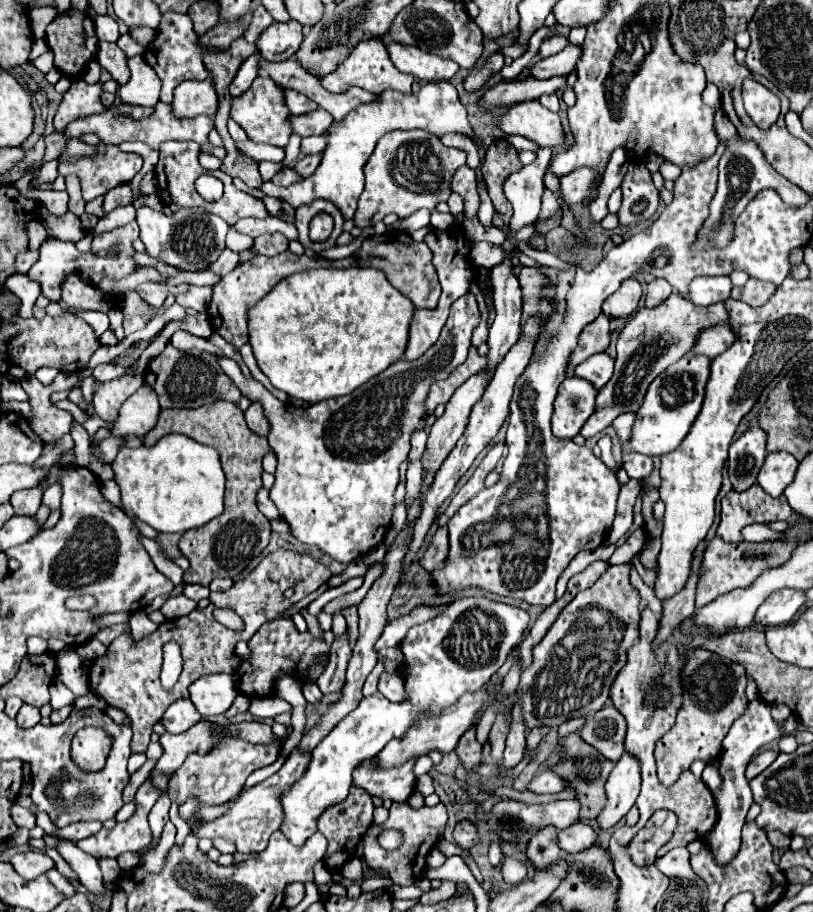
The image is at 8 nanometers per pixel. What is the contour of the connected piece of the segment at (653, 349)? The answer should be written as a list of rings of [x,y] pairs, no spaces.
[[[672,294],[666,302],[662,302],[656,308],[638,310],[638,314],[622,328],[618,336],[614,376],[598,392],[598,412],[590,416],[590,420],[586,422],[586,428],[582,428],[580,434],[584,438],[590,438],[602,432],[608,424],[612,424],[612,420],[620,412],[626,412],[626,410],[636,412],[644,400],[644,394],[650,382],[690,350],[690,344],[694,344],[694,336],[702,328],[726,322],[726,320],[728,320],[728,312],[722,302],[712,304],[712,306],[696,306],[688,298],[682,298],[680,294]]]

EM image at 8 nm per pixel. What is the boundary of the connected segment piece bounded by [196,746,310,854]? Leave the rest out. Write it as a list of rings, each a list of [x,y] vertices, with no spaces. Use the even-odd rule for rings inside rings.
[[[298,746],[290,752],[290,756],[286,758],[284,766],[270,778],[266,778],[264,782],[256,784],[254,788],[248,788],[244,790],[236,804],[220,818],[204,824],[202,828],[196,830],[196,834],[200,838],[210,838],[210,840],[216,840],[216,838],[224,838],[224,840],[230,840],[236,844],[236,850],[238,852],[244,852],[244,854],[258,854],[266,848],[268,844],[268,838],[274,830],[280,828],[282,820],[284,820],[284,808],[282,808],[282,796],[292,788],[294,780],[300,780],[302,774],[306,772],[310,764],[310,752],[304,752],[300,750]]]

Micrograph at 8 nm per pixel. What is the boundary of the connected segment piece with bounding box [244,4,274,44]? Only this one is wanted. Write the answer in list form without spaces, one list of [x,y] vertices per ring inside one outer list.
[[[260,4],[260,6],[252,12],[250,24],[248,24],[246,32],[244,32],[246,42],[248,42],[248,44],[256,44],[256,40],[258,40],[258,38],[260,38],[260,34],[270,26],[270,22],[274,22],[274,20],[272,20],[272,16],[270,16],[270,14],[266,12],[266,8]]]

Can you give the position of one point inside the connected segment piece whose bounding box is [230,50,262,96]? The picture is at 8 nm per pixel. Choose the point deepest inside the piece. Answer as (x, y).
(248, 71)

